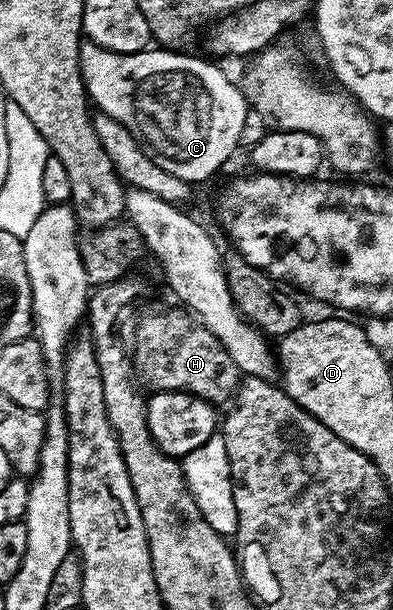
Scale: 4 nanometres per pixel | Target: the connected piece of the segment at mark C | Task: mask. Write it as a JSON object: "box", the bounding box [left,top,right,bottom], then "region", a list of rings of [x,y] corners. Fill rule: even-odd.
{"box":[79,42,249,182],"region":[[[90,42],[80,43],[79,46],[79,69],[83,72],[83,86],[87,89],[87,95],[99,107],[98,111],[105,116],[111,116],[114,120],[119,120],[126,124],[127,128],[135,135],[136,140],[151,153],[152,160],[161,166],[169,174],[177,174],[177,178],[188,182],[195,180],[207,180],[231,155],[235,152],[235,147],[239,144],[239,139],[243,136],[243,131],[247,128],[247,112],[249,113],[249,101],[243,95],[243,89],[238,83],[235,84],[218,68],[215,64],[210,64],[207,60],[202,60],[199,56],[186,56],[183,50],[172,50],[162,46],[151,46],[146,50],[137,52],[111,52],[107,48],[102,48],[99,44]]]}

